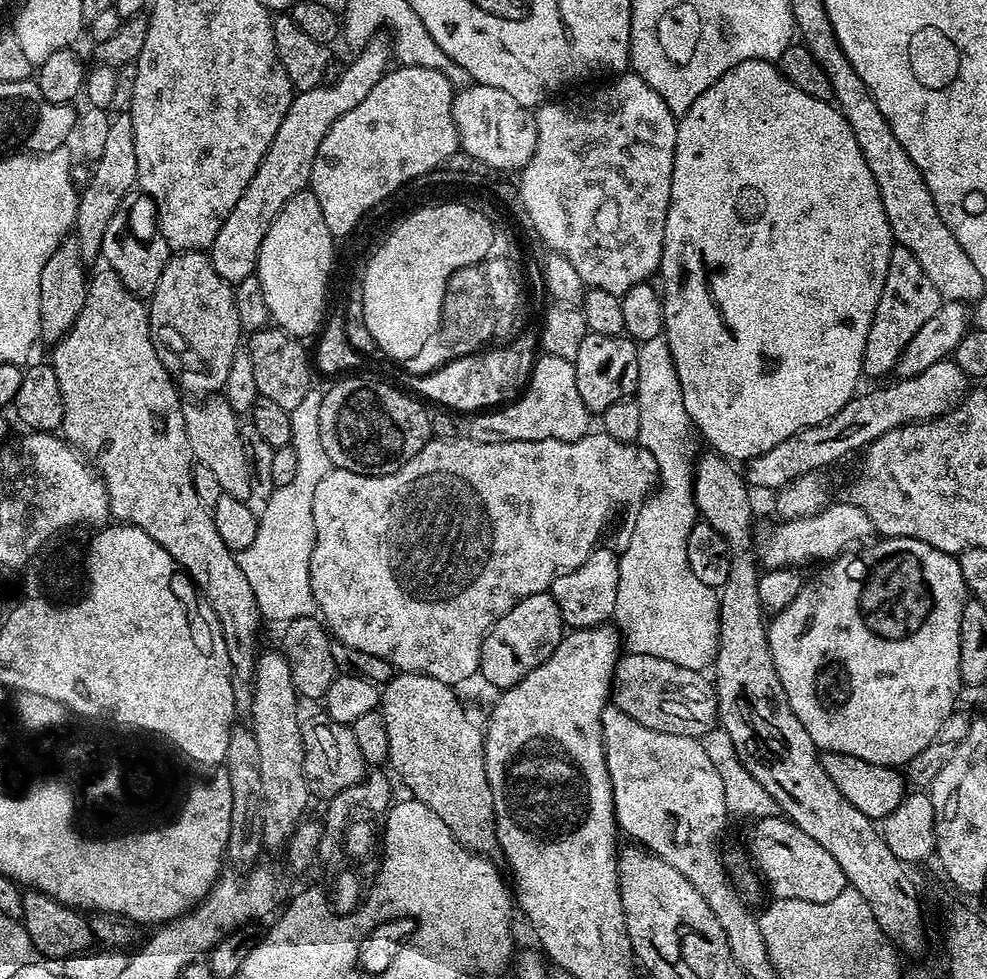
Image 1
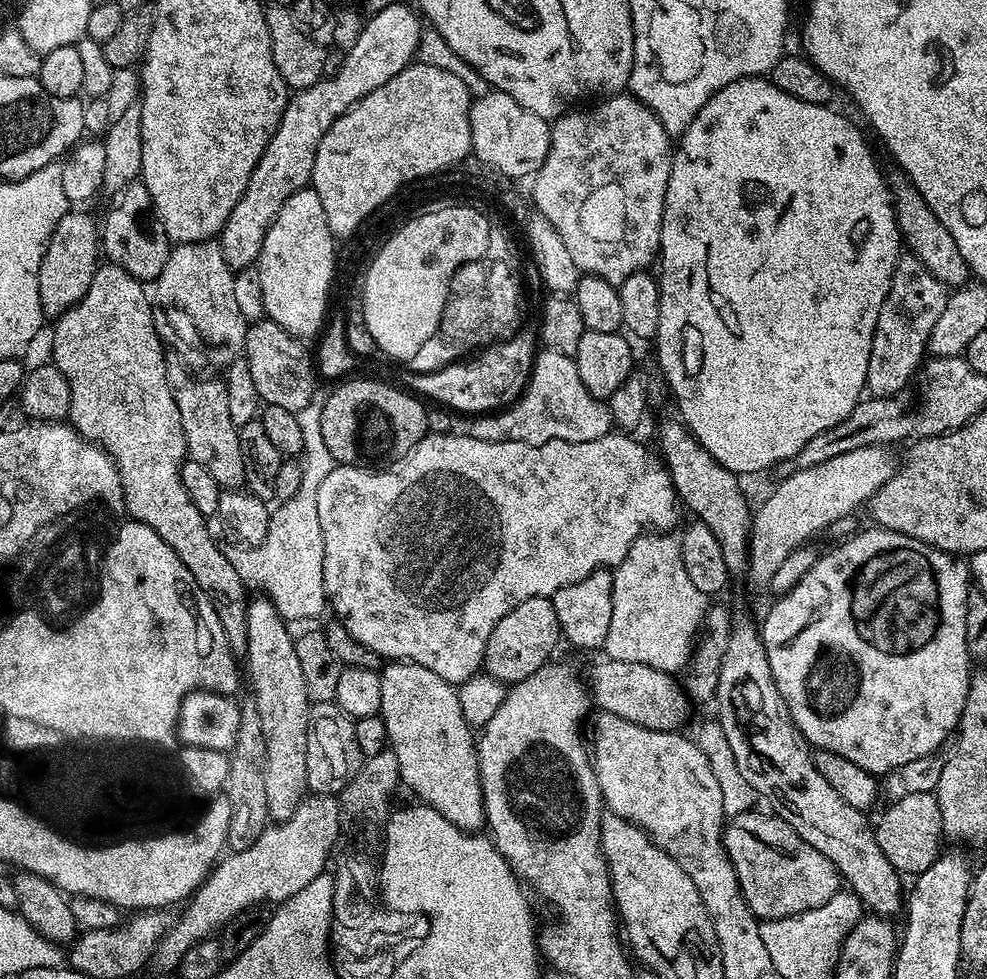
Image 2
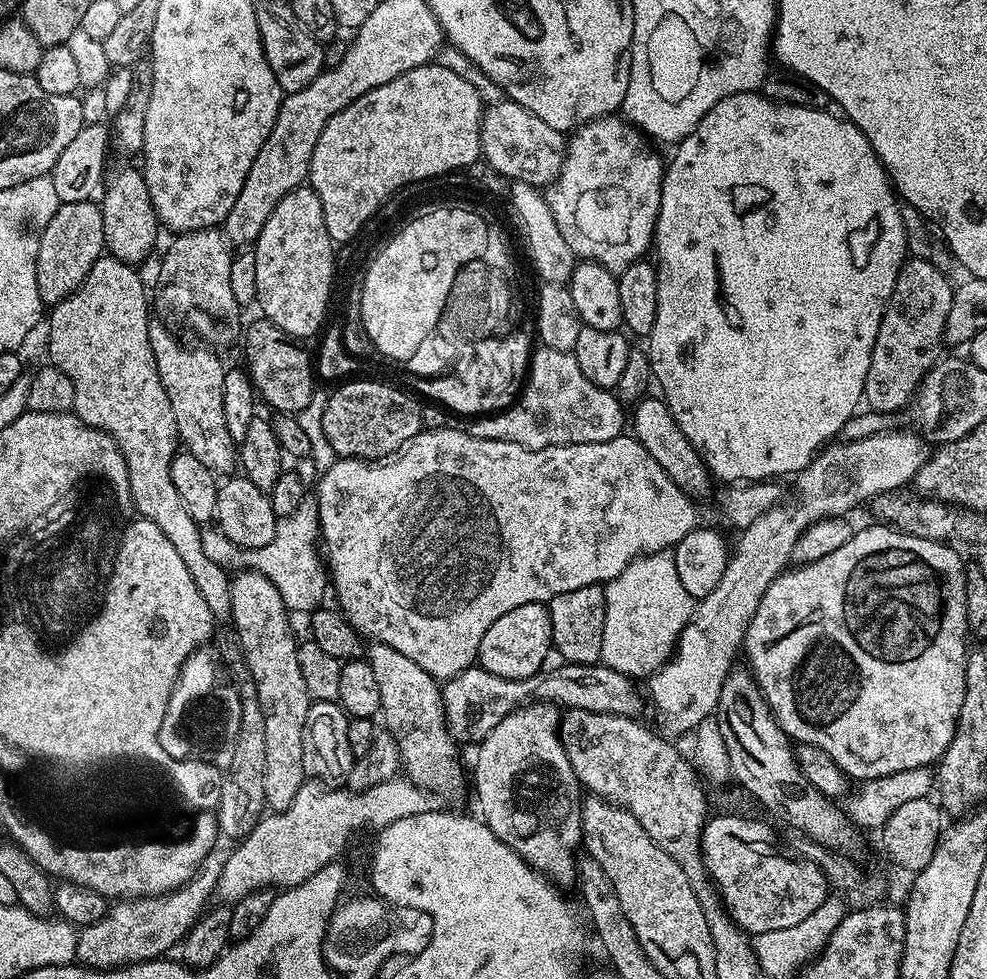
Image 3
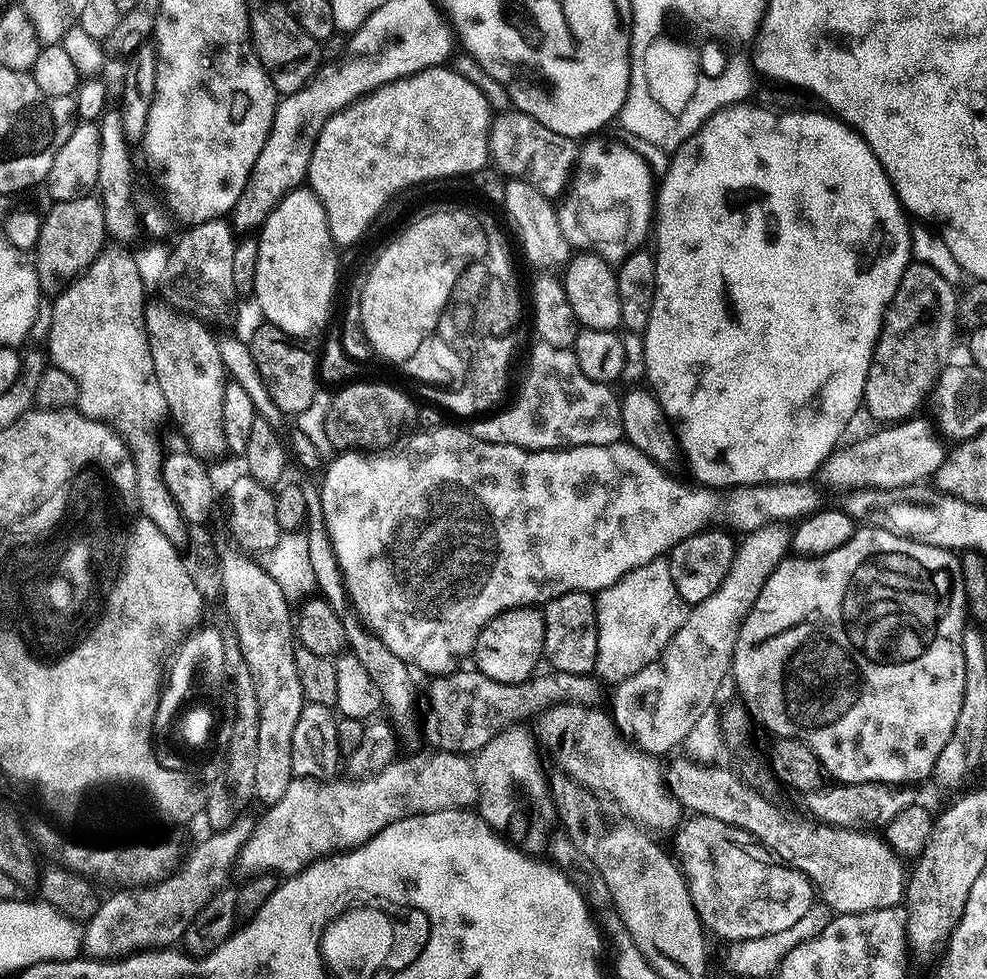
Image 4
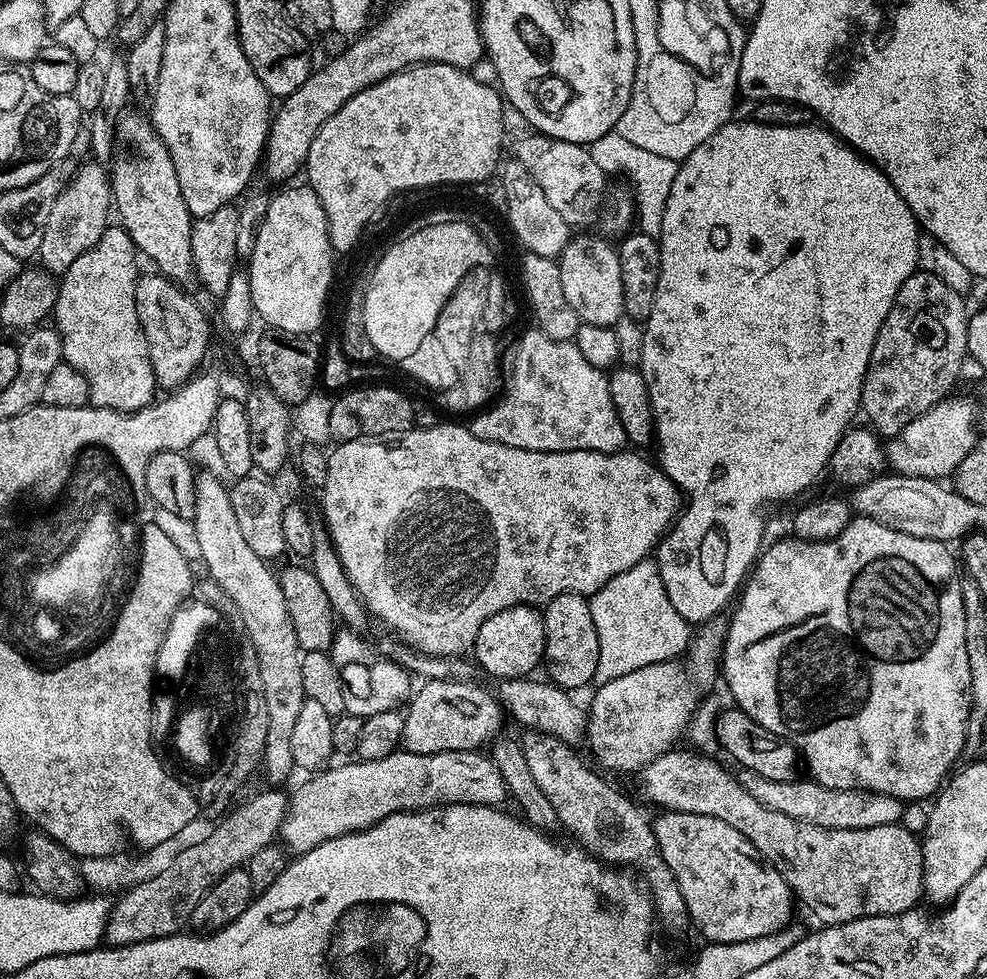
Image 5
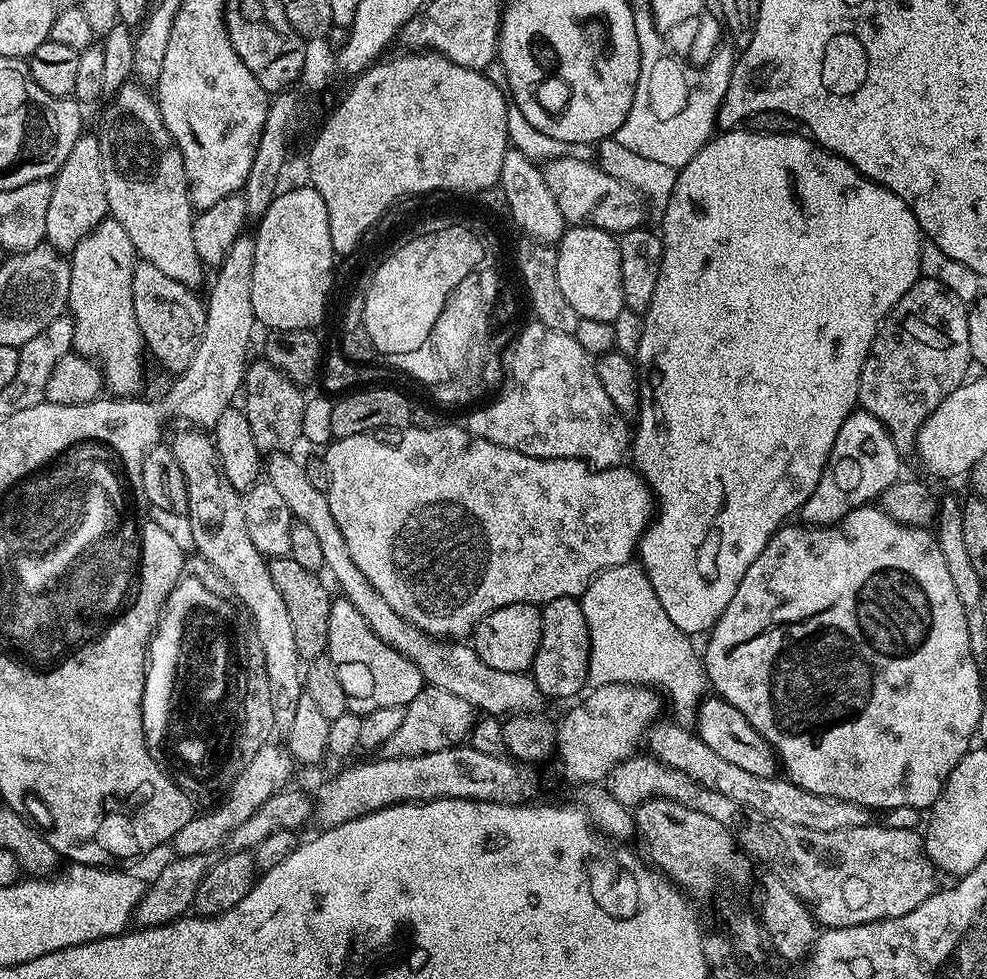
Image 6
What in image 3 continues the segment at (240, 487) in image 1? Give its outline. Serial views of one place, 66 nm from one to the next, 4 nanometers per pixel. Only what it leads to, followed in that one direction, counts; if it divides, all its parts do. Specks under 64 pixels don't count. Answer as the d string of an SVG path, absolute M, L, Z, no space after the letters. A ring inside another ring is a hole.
M149 319L148 341L158 366L158 378L174 410L177 437L186 451L194 454L194 458L198 458L198 462L210 471L217 474L235 473L238 468L238 444L230 438L230 430L226 430L226 410L222 410L222 382L226 364L212 353L215 351L211 347L183 348L168 333L167 327L169 325L163 319Z

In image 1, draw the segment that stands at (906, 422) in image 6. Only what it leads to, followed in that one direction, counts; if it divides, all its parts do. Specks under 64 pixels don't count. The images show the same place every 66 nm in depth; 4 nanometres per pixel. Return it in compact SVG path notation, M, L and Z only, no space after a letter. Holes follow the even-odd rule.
M896 246L890 254L890 266L886 270L886 282L882 286L882 298L878 298L878 306L874 310L874 322L870 326L870 334L866 334L866 350L864 351L863 375L884 376L896 367L898 358L906 346L910 346L910 338L922 330L929 318L938 314L942 303L939 290L926 278L926 270L918 266L918 258L910 250Z

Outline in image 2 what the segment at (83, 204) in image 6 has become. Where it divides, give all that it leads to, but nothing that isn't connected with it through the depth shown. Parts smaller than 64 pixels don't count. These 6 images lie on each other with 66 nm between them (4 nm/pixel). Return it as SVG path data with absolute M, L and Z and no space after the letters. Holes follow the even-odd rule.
M67 212L58 226L54 226L54 234L46 246L46 254L38 270L38 298L42 302L45 317L59 318L84 297L86 290L90 290L90 282L101 256L102 241L97 221L95 224L84 212Z

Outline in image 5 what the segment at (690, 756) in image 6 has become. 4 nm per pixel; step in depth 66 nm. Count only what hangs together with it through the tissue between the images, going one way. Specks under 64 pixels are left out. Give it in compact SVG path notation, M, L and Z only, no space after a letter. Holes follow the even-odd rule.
M741 771L738 779L747 792L754 794L754 798L762 802L762 806L770 810L778 810L778 814L786 814L789 818L834 830L870 830L870 826L899 824L902 820L900 815L905 808L902 801L890 794L870 790L827 788L811 778L797 778L790 782L770 782L770 778Z

